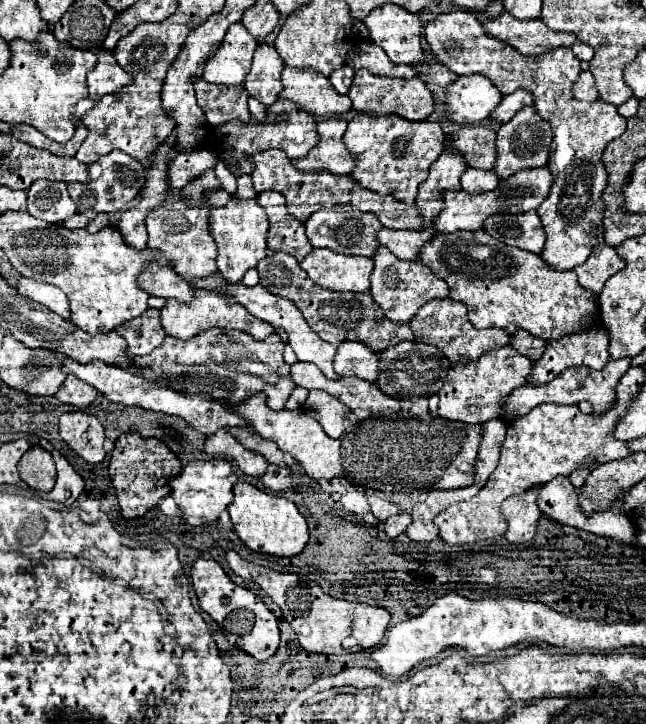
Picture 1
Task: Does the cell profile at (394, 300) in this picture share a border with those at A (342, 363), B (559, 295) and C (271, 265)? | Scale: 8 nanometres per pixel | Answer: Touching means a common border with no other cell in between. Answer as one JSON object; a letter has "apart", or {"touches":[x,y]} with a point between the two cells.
{"A":"apart","B":{"touches":[435,275]},"C":{"touches":[383,312]}}

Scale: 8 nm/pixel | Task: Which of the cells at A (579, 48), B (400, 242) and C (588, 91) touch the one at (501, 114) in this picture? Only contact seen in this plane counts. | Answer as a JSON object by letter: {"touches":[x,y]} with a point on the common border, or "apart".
{"A":"apart","B":"apart","C":"apart"}

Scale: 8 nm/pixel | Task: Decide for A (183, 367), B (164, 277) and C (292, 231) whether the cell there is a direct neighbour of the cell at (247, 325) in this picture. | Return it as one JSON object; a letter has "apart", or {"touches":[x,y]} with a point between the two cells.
{"A":{"touches":[219,327]},"B":{"touches":[183,301]},"C":"apart"}

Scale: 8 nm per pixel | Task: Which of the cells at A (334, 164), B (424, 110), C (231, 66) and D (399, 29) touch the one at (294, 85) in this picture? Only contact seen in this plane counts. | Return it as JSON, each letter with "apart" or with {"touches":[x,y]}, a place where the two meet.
{"A":{"touches":[329,117]},"B":{"touches":[350,100]},"C":"apart","D":"apart"}

